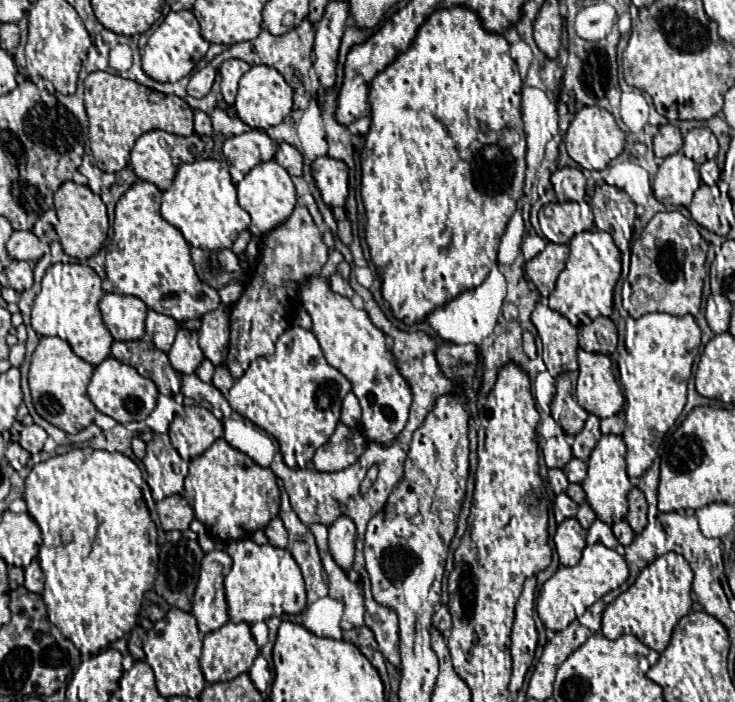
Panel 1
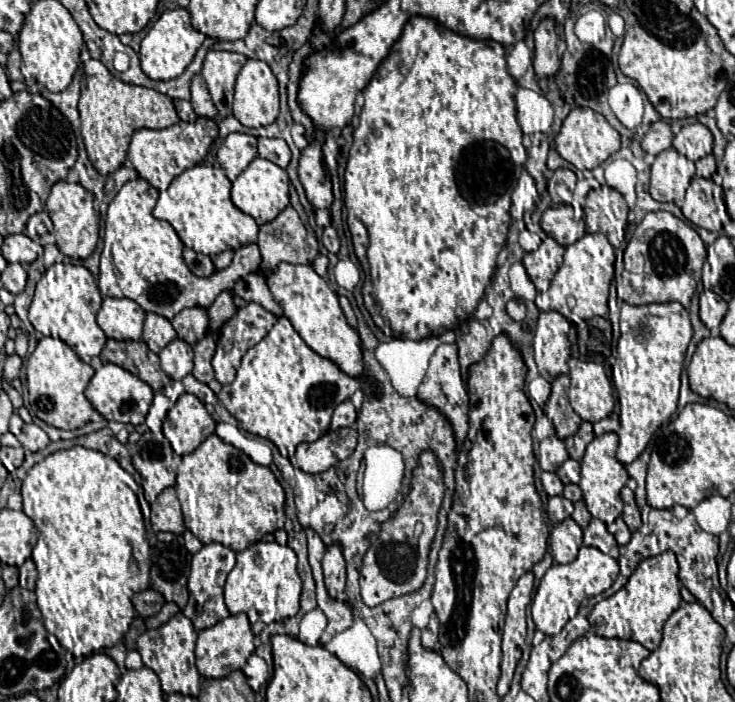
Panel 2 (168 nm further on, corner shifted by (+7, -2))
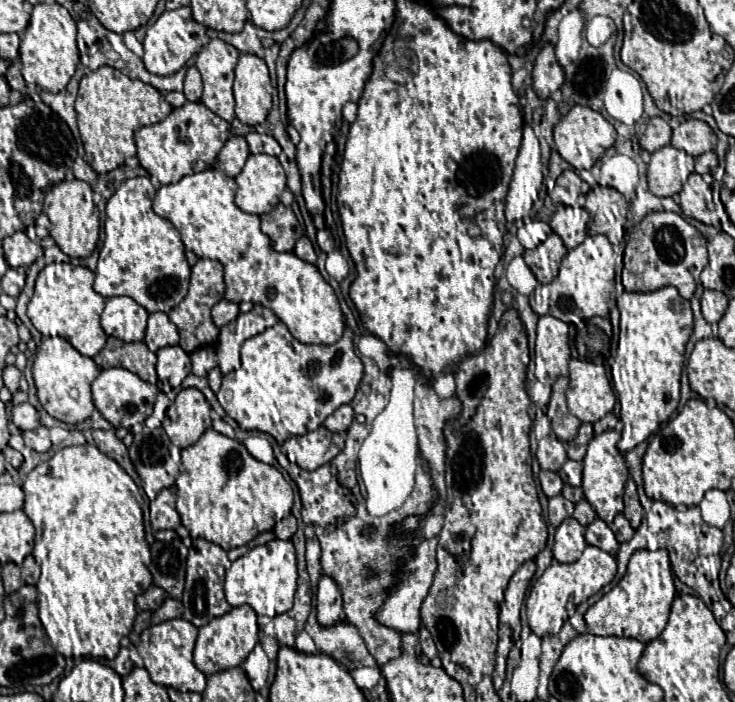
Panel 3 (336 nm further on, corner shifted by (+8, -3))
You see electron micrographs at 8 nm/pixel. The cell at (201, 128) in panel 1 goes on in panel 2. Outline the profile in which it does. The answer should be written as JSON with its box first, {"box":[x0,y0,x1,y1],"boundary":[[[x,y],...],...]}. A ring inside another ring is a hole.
{"box":[175,101,197,121],"boundary":[[[175,101],[175,109],[177,109],[177,115],[181,121],[195,121],[195,117],[197,117],[189,101]]]}

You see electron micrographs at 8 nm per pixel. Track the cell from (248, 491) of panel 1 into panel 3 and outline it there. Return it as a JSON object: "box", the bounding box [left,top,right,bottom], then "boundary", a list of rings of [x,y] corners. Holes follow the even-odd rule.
{"box":[176,428,292,550],"boundary":[[[208,428],[202,438],[182,450],[180,476],[176,478],[176,510],[190,536],[232,550],[268,532],[292,510],[292,488],[270,464],[248,454],[242,442]]]}

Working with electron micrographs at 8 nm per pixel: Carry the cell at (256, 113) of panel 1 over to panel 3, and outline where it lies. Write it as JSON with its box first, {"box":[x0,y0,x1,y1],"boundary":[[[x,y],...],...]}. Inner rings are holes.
{"box":[234,54,272,126],"boundary":[[[242,54],[236,64],[234,80],[236,118],[242,124],[258,126],[272,108],[272,84],[266,62],[254,54]]]}

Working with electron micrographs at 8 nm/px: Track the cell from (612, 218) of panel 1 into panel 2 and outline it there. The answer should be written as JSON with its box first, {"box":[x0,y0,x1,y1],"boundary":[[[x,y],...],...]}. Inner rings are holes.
{"box":[583,185,629,247],"boundary":[[[607,185],[591,189],[583,211],[585,211],[587,233],[603,233],[613,247],[623,245],[629,207],[619,191]]]}

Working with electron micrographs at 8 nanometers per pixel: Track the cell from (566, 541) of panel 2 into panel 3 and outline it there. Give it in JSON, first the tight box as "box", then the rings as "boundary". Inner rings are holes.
{"box":[554,518,586,564],"boundary":[[[566,518],[558,528],[556,528],[556,536],[554,536],[554,558],[562,564],[568,562],[576,562],[584,548],[586,548],[586,540],[584,540],[584,526],[580,526],[574,518]]]}

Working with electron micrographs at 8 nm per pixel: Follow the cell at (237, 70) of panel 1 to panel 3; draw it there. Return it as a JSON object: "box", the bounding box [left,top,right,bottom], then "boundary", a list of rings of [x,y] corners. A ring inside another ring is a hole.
{"box":[196,40,240,122],"boundary":[[[210,40],[196,58],[196,68],[204,80],[202,104],[226,122],[234,120],[232,84],[238,58],[240,52],[222,40]]]}

